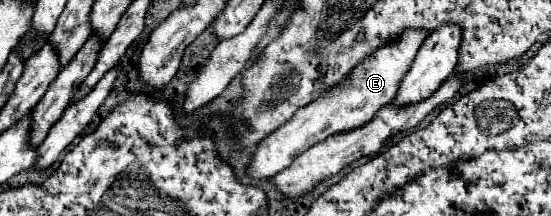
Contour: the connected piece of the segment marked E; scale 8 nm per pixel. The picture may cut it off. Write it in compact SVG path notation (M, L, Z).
M404 29L396 39L384 43L382 47L378 47L374 51L374 55L370 53L362 63L358 63L350 71L346 81L330 87L318 99L300 107L292 115L290 121L280 125L276 131L266 135L258 143L254 155L252 155L250 175L256 179L274 177L278 171L288 167L302 151L320 143L328 135L334 135L338 131L350 131L350 127L362 127L362 123L368 123L380 107L384 107L386 103L390 103L394 99L394 95L400 87L400 81L404 79L406 71L414 63L418 47L422 45L422 41L428 35L430 33L426 29Z

